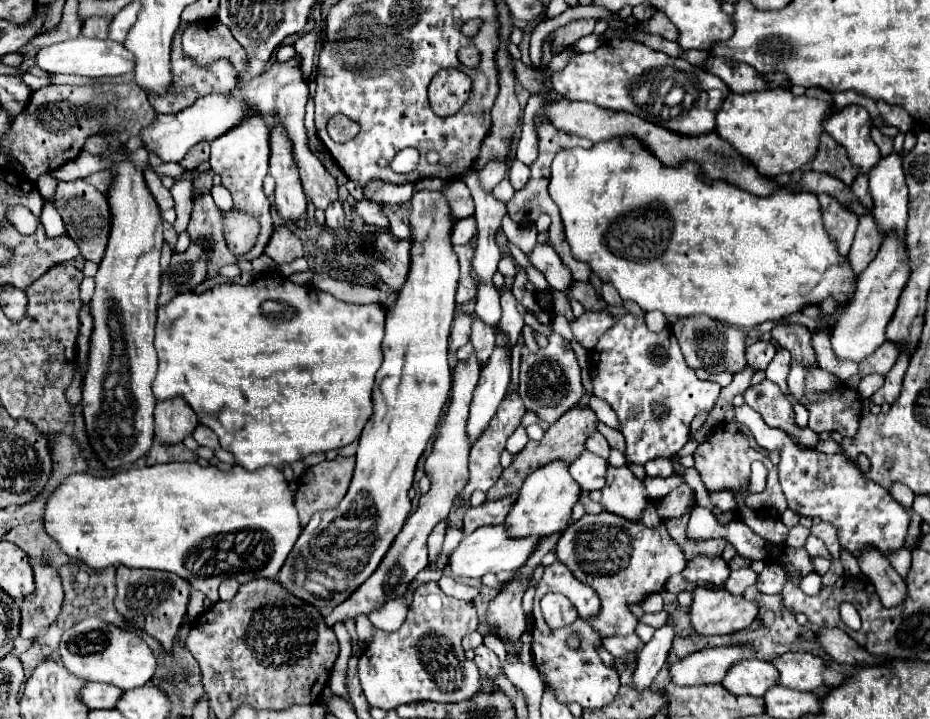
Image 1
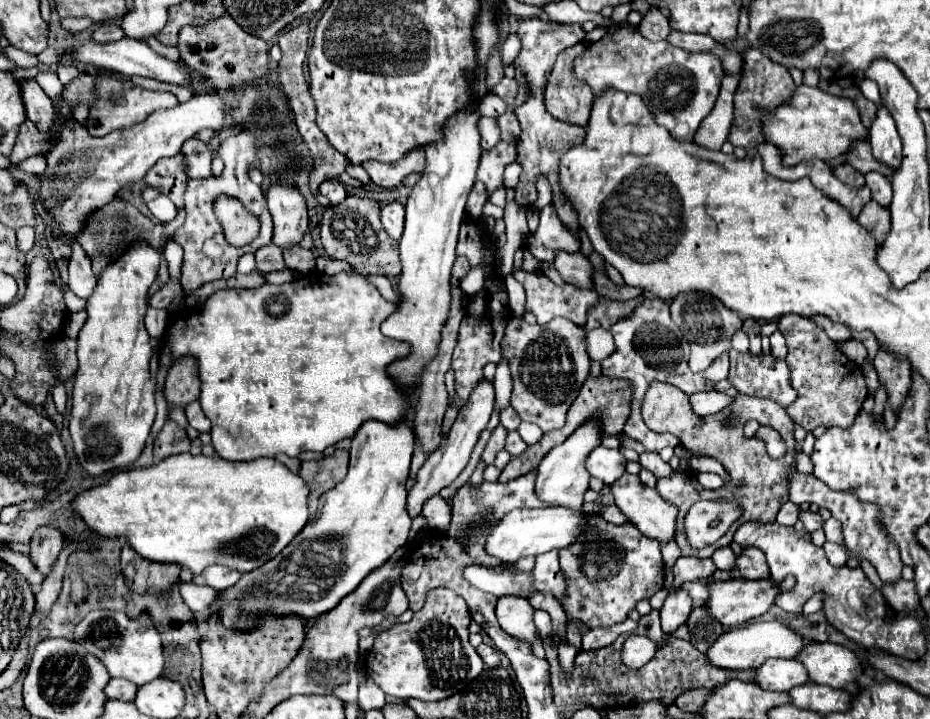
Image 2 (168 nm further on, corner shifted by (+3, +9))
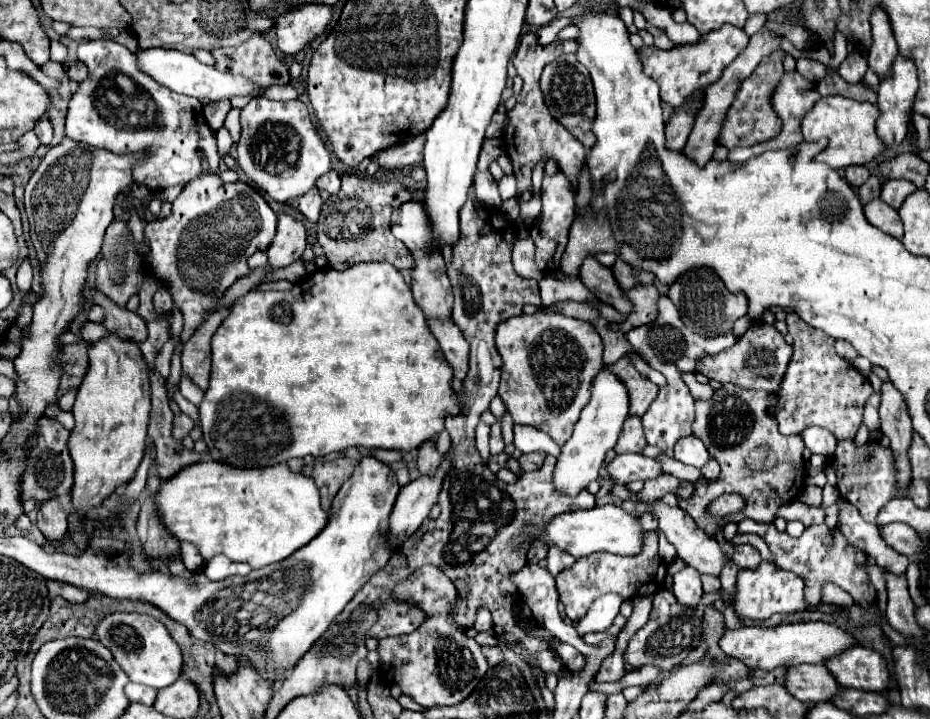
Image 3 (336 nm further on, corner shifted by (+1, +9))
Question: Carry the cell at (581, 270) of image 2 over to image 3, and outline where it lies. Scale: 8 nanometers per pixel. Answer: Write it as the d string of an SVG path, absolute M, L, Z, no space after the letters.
M587 257L579 267L579 279L583 285L595 293L595 297L621 313L631 311L631 303L623 299L623 291L619 289L609 267L603 267L595 257Z

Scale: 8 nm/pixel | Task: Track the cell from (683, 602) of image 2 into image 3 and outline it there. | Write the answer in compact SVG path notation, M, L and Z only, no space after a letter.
M685 567L683 571L679 571L673 577L673 595L677 597L679 605L697 607L697 603L701 601L701 595L703 595L699 571L691 569L691 567Z

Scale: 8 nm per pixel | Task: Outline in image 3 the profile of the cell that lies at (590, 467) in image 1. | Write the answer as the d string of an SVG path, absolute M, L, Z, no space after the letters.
M623 453L615 455L613 461L607 463L607 475L611 475L617 483L631 483L637 479L651 479L663 473L661 465L655 459L643 457L641 453Z

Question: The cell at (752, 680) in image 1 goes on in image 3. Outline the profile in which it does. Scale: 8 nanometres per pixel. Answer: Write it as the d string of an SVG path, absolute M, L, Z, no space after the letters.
M823 665L787 667L785 687L793 697L805 703L829 701L839 689L835 677Z

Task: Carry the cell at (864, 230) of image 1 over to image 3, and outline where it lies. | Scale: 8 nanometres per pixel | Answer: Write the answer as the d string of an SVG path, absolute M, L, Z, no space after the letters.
M883 199L869 201L865 205L865 217L867 217L867 221L873 227L877 227L877 229L881 229L881 231L901 239L901 235L903 235L903 223L899 219L899 213L893 207L889 207Z

